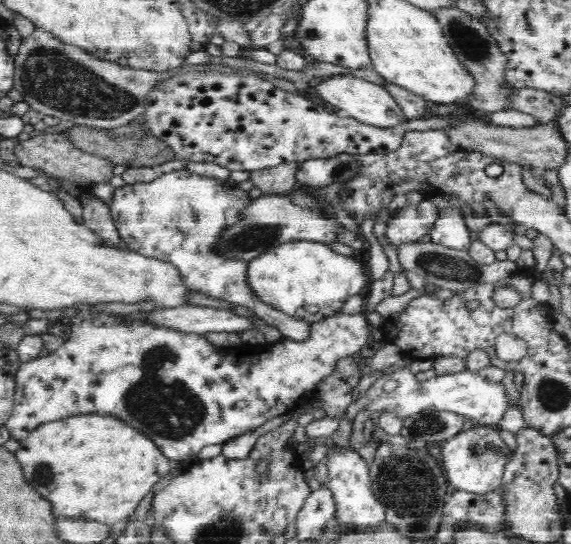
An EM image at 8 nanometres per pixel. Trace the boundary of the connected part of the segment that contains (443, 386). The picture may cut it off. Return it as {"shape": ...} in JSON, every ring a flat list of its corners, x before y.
{"shape":[[403,367,391,375,383,375,377,378,376,382,360,400,349,405,343,414,332,418,337,421,339,426,339,431,333,433,333,441,345,443,349,433,351,433,351,423,353,424,359,412,363,412,367,408,371,413,395,412,401,419,410,414,417,414,421,410,433,408,460,414,473,421,475,425,499,427,500,421,505,417,505,413,510,407,505,385,501,381,489,381,475,371,467,369,459,373,436,375,419,382,415,375,410,372,409,367]]}

